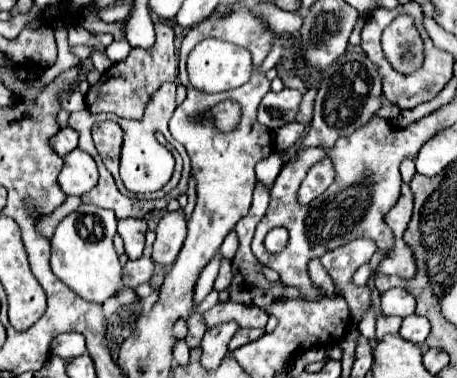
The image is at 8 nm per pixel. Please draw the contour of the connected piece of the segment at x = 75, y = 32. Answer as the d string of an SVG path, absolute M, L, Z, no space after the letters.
M76 24L70 27L68 32L68 43L70 47L77 45L84 46L108 46L112 42L112 34L88 34L80 24Z

